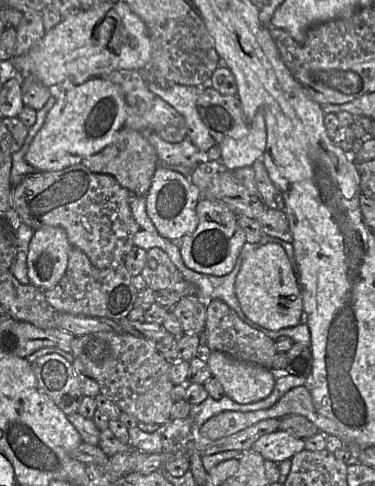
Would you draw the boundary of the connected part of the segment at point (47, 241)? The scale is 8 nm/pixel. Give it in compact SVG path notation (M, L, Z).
M60 227L34 230L27 251L30 283L43 291L55 287L66 272L73 248L65 230Z

